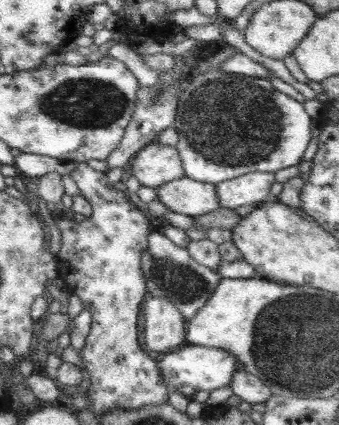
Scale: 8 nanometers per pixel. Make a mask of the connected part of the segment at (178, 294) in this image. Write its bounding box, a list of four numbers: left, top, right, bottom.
[140,231,221,320]

